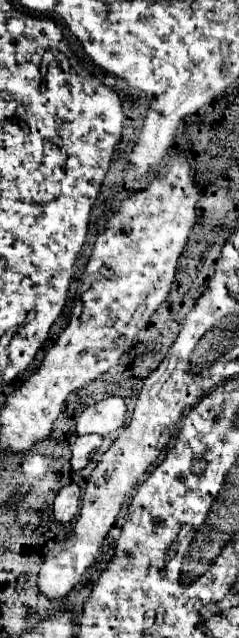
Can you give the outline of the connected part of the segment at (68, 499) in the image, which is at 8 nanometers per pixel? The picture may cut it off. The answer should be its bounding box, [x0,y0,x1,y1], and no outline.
[54,483,80,523]

